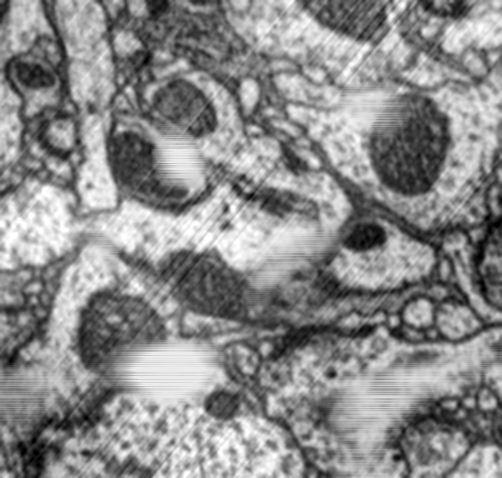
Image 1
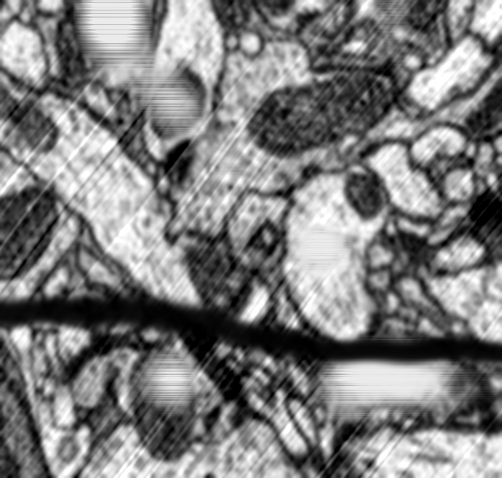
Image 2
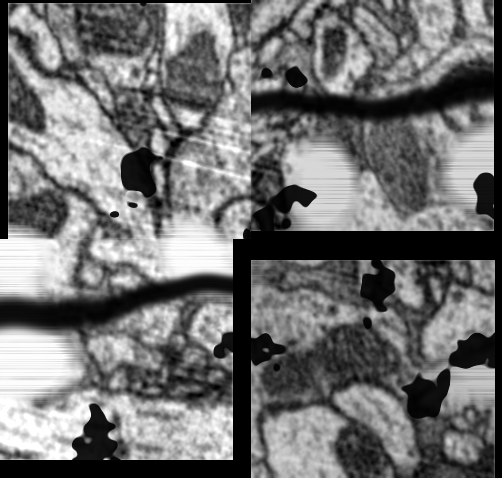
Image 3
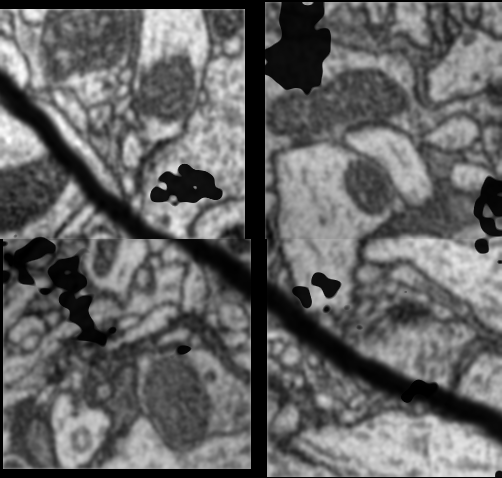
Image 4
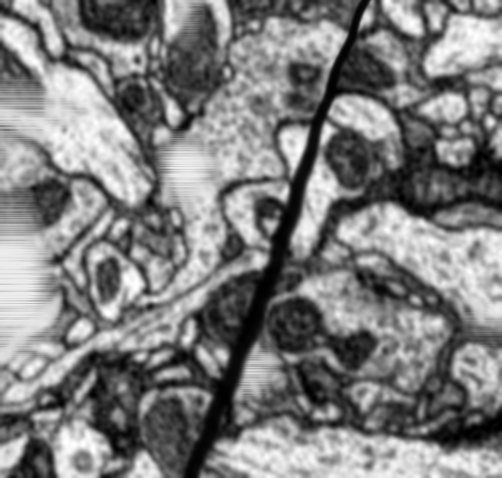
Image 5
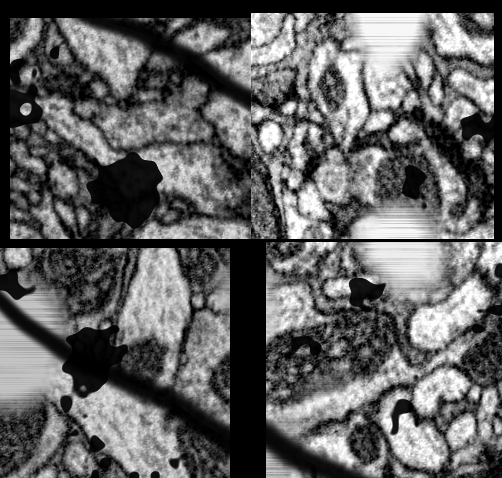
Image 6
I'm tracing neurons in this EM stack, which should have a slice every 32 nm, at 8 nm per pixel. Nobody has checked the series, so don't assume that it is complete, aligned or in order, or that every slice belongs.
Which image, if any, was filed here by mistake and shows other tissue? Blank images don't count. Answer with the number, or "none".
1

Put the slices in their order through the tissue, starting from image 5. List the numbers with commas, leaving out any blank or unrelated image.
5, 3, 4, 2, 6

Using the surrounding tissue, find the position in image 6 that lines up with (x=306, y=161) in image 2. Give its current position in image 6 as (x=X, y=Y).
(x=308, y=407)

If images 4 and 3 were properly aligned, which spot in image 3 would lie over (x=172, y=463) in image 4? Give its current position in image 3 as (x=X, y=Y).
(x=398, y=225)

